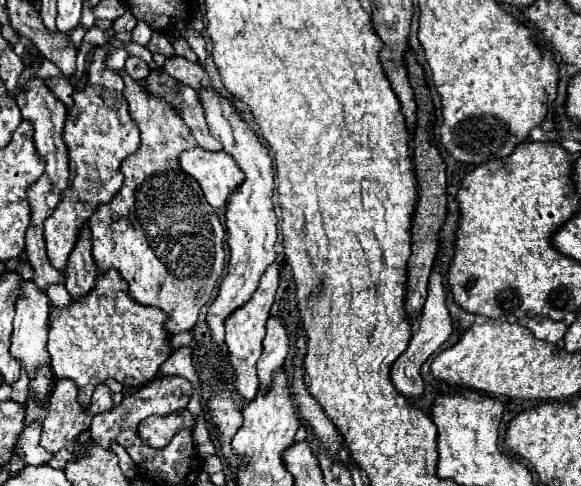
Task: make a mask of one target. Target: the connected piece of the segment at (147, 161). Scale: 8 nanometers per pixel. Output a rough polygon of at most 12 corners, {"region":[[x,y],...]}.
{"region":[[125,72],[141,146],[89,218],[101,272],[195,326],[225,228],[177,164],[197,146]]}

